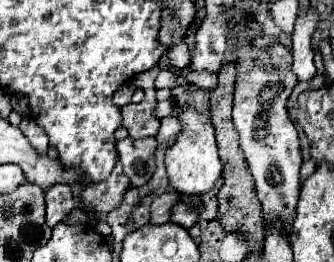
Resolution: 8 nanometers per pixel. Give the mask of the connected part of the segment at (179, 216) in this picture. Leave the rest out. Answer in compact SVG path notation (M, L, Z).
M177 203L177 205L173 205L171 221L177 223L177 225L181 225L181 227L185 227L185 229L189 229L193 223L197 223L197 213L195 213L195 209L191 209L189 205Z

